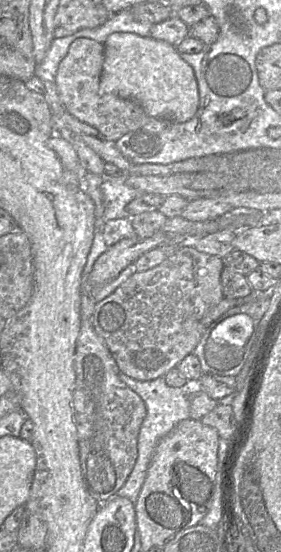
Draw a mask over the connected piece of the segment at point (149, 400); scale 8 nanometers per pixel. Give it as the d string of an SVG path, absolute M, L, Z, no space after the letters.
M120 372L119 377L122 382L139 395L146 406L146 416L138 434L137 459L127 480L117 492L118 496L128 498L135 505L157 444L176 424L190 418L190 394L193 384L188 382L183 387L171 387L166 384L165 376L149 381L139 381Z

